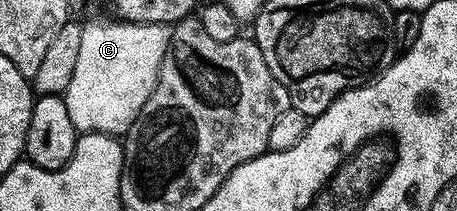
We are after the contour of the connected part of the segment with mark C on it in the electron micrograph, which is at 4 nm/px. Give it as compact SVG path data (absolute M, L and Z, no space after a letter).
M121 21L82 23L80 54L64 96L68 117L79 133L125 136L148 101L170 43L168 25L140 25Z

